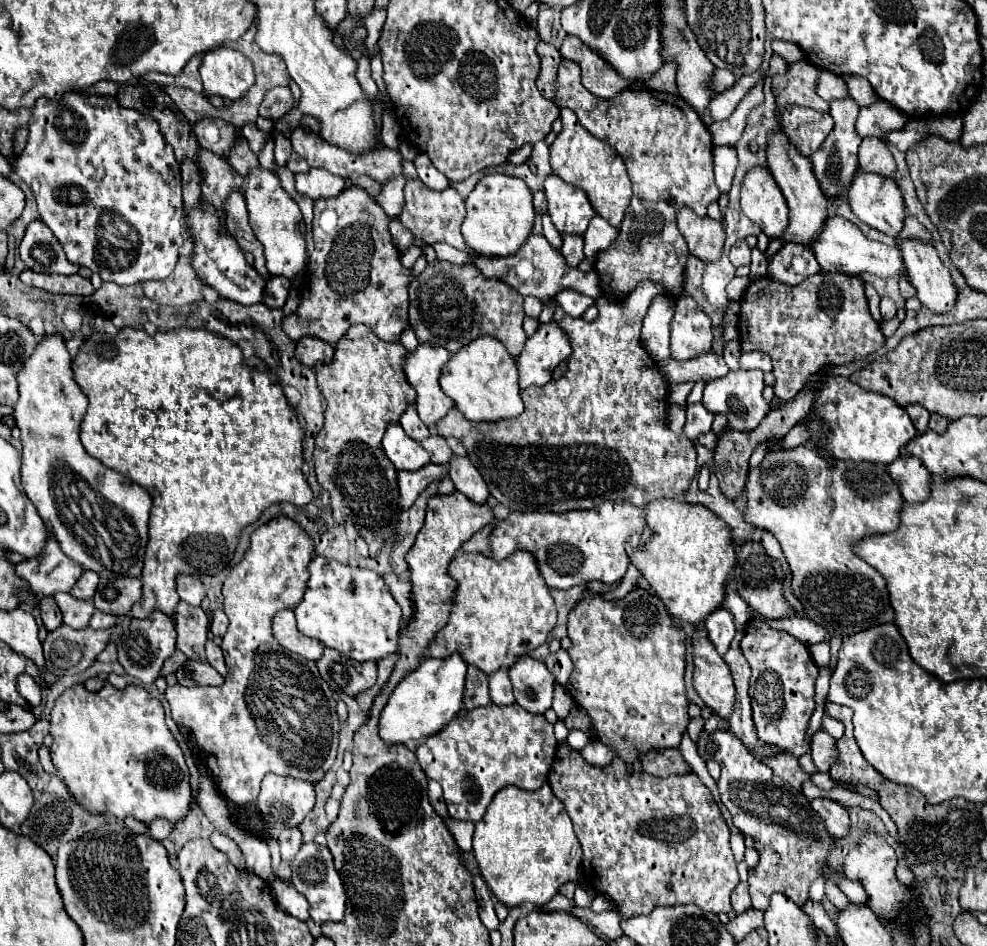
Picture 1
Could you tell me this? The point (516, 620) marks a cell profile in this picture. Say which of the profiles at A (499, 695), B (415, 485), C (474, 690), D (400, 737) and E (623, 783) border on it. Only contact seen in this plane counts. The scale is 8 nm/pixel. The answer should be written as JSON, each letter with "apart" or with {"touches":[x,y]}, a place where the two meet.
{"A":{"touches":[498,669]},"B":"apart","C":{"touches":[478,669]},"D":{"touches":[451,655]},"E":"apart"}

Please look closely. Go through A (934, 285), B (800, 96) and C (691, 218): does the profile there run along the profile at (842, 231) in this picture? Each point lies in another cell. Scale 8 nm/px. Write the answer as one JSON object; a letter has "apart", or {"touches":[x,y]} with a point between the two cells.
{"A":{"touches":[902,261]},"B":"apart","C":"apart"}

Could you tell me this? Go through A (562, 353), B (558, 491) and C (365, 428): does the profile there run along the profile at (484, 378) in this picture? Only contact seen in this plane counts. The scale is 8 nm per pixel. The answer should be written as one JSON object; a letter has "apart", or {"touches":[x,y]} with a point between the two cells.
{"A":{"touches":[517,374]},"B":{"touches":[497,419]},"C":"apart"}

